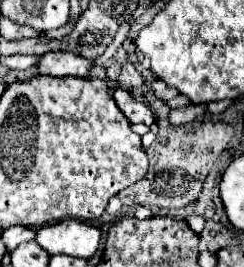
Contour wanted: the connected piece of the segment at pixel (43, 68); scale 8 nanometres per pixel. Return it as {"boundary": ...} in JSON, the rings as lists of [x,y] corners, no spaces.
{"boundary":[[[59,50],[43,54],[37,62],[37,72],[41,76],[53,76],[53,78],[65,78],[65,76],[85,78],[85,74],[91,70],[91,64],[93,60]]]}

